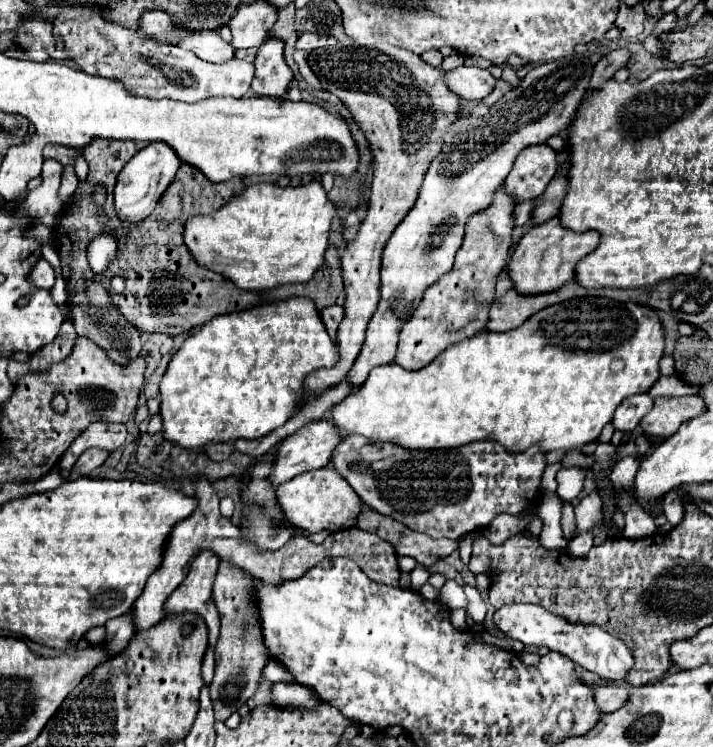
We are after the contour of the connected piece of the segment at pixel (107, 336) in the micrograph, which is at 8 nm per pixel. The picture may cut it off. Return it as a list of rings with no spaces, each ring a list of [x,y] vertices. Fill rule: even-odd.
[[[91,281],[91,283],[85,283],[83,291],[77,291],[75,287],[67,287],[67,293],[69,293],[69,301],[67,301],[69,315],[65,321],[73,323],[79,337],[93,339],[93,343],[97,343],[99,347],[103,347],[103,351],[107,351],[107,357],[113,363],[127,365],[131,363],[131,359],[139,357],[139,351],[141,351],[139,331],[115,309],[109,297],[109,289],[105,285]]]

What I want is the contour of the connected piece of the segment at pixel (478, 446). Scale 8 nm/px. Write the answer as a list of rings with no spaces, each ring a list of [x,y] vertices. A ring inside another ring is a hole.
[[[363,435],[345,437],[333,453],[331,465],[337,473],[355,489],[365,505],[387,515],[399,523],[405,523],[413,531],[421,531],[433,539],[461,539],[463,535],[485,529],[497,513],[519,515],[539,495],[541,475],[547,467],[545,451],[532,446],[521,453],[509,453],[499,443],[479,441],[467,443],[467,447],[451,447],[447,451],[407,451],[395,443],[371,443]]]

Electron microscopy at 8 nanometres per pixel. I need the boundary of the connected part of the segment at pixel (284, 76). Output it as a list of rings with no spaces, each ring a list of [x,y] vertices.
[[[267,39],[257,51],[255,79],[251,89],[259,97],[285,99],[291,79],[293,73],[283,59],[283,41]]]

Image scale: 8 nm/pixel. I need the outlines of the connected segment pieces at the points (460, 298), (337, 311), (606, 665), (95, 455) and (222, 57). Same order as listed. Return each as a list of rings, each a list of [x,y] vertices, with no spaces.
[[[501,185],[501,189],[493,197],[491,207],[475,213],[469,219],[465,241],[463,247],[457,251],[453,269],[425,291],[425,297],[419,303],[415,315],[399,333],[399,351],[395,359],[397,365],[417,371],[429,365],[449,345],[461,339],[469,339],[485,329],[489,307],[495,301],[495,281],[505,267],[511,249],[511,233],[515,227],[513,209],[515,201],[503,191]]]
[[[331,305],[331,307],[321,309],[319,315],[321,315],[323,323],[325,323],[325,329],[327,329],[329,337],[335,341],[335,337],[337,337],[337,327],[339,327],[339,323],[341,323],[341,319],[343,319],[343,307]]]
[[[523,603],[503,605],[495,613],[495,625],[503,635],[511,639],[517,639],[525,645],[539,645],[539,647],[543,645],[551,651],[559,651],[561,655],[569,657],[573,663],[581,665],[583,669],[593,671],[609,681],[623,681],[633,667],[633,651],[621,639],[609,635],[597,625],[571,623],[559,615],[551,615],[539,605],[523,605]]]
[[[87,449],[87,451],[79,457],[79,461],[75,463],[73,471],[79,471],[81,475],[87,475],[87,473],[91,473],[93,469],[97,469],[99,465],[103,465],[107,457],[109,457],[109,451],[101,451],[101,449]]]
[[[185,31],[179,45],[193,51],[199,59],[211,63],[225,63],[227,59],[235,57],[235,49],[229,43],[225,43],[221,35],[215,31]]]

